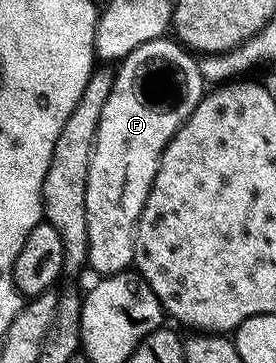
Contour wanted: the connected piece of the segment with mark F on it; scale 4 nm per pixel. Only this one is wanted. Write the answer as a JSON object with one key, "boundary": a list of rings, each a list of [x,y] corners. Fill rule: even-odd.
{"boundary":[[[168,37],[143,44],[143,48],[120,63],[116,76],[115,88],[111,88],[107,108],[103,108],[103,120],[99,120],[99,132],[91,156],[91,172],[87,176],[88,269],[94,270],[97,276],[123,274],[134,265],[137,225],[147,204],[147,196],[151,196],[161,157],[185,121],[193,115],[195,108],[199,108],[207,93],[200,61],[180,42]]]}

